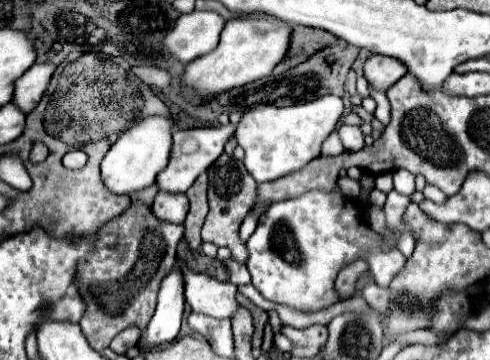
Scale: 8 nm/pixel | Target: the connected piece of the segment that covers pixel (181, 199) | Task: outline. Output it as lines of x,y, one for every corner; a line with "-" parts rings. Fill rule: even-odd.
158,191
154,203
152,203
152,213
170,223
182,223
188,213
188,197
186,193
168,193
168,191

